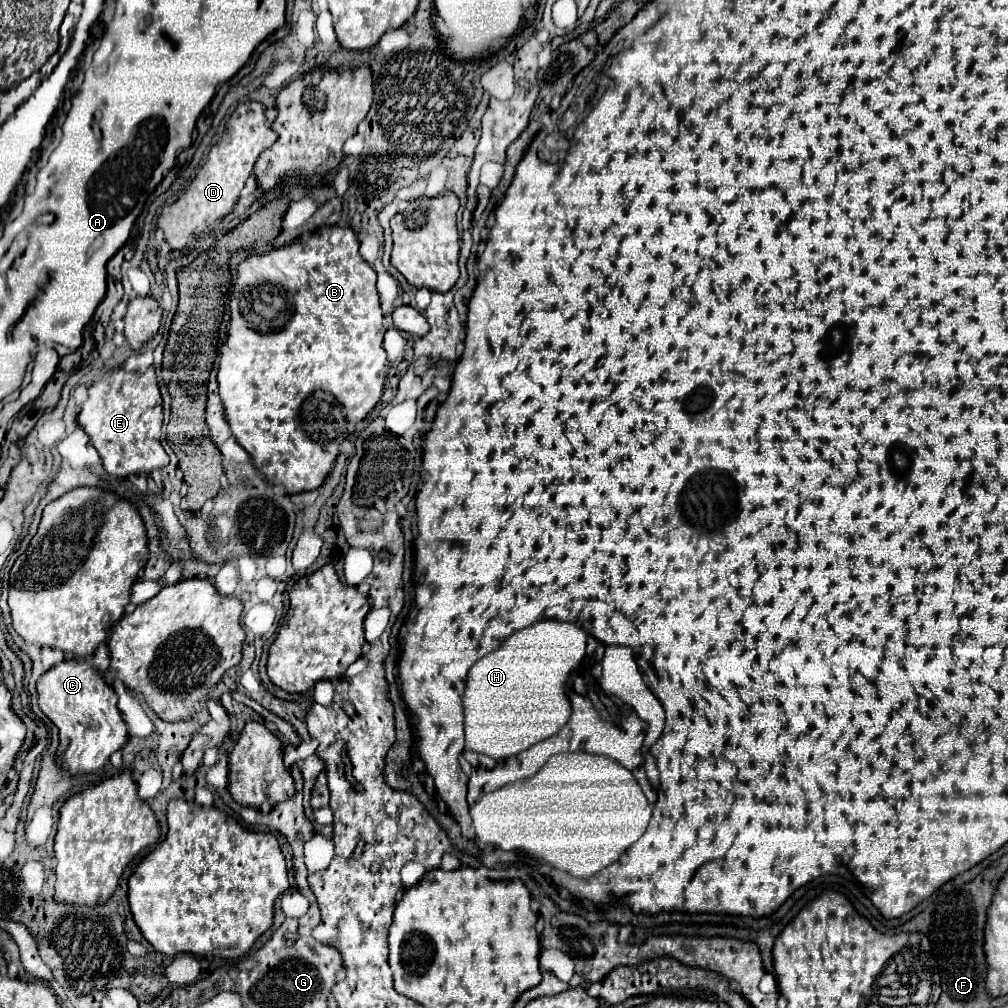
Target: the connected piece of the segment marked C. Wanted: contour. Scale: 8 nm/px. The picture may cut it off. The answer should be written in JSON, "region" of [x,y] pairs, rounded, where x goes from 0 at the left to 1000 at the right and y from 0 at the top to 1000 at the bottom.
{"region":[[[62,655],[60,659],[52,661],[38,673],[38,690],[40,690],[40,704],[58,720],[60,724],[60,740],[63,740],[63,746],[60,750],[62,760],[69,768],[79,768],[79,766],[95,766],[99,764],[111,746],[119,744],[125,734],[127,734],[127,724],[125,716],[121,714],[121,708],[117,704],[117,690],[113,683],[103,675],[103,671],[93,665],[85,655]]]}

